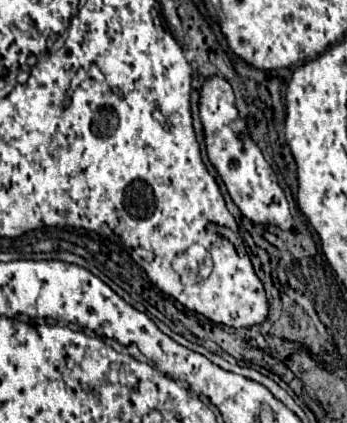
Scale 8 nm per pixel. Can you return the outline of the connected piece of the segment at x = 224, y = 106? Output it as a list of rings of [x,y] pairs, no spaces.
[[[217,76],[209,78],[201,88],[199,112],[201,112],[203,130],[205,130],[205,142],[209,148],[209,158],[213,158],[211,164],[223,178],[231,200],[239,206],[243,216],[247,216],[255,224],[271,224],[275,220],[273,224],[277,224],[281,230],[291,230],[295,222],[291,212],[287,212],[289,204],[287,204],[283,188],[279,186],[275,170],[263,158],[261,150],[255,146],[255,142],[247,134],[235,134],[231,130],[231,122],[235,122],[239,114],[235,108],[235,96],[229,82]]]

